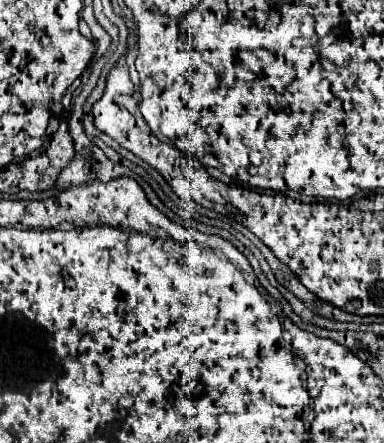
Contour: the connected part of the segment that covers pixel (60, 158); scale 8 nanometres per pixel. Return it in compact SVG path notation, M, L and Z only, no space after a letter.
M59 125L57 133L51 137L51 145L49 145L49 149L47 149L49 163L51 163L51 167L55 167L57 171L61 171L63 165L67 165L67 163L71 161L71 157L75 155L71 135L69 135L69 131L67 131L65 127L67 127L67 125Z

